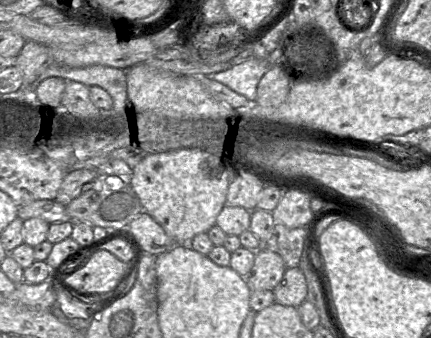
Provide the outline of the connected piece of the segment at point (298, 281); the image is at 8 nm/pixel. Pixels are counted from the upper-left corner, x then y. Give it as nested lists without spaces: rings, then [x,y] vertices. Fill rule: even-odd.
[[[299,267],[287,268],[282,279],[273,289],[275,302],[298,307],[307,296],[307,282]]]

